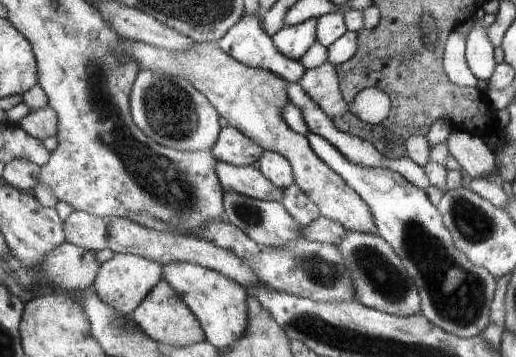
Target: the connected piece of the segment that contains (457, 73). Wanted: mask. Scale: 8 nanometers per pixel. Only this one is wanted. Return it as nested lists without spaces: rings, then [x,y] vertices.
[[[453,30],[446,39],[441,65],[444,74],[456,86],[475,87],[477,80],[465,63],[465,36]]]

